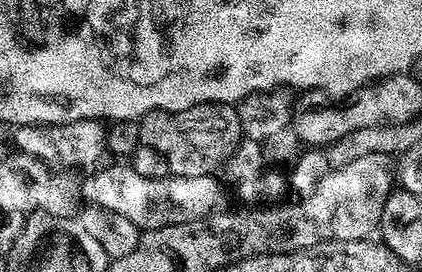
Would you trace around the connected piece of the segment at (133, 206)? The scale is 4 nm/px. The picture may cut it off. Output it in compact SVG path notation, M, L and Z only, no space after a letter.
M114 161L111 167L101 167L90 173L95 175L81 180L81 198L87 204L112 209L112 213L121 213L123 217L128 217L128 221L132 221L132 225L136 225L139 232L205 219L222 199L223 184L218 184L214 175L184 177L170 174L168 177L153 179L140 177L136 169L122 161Z

